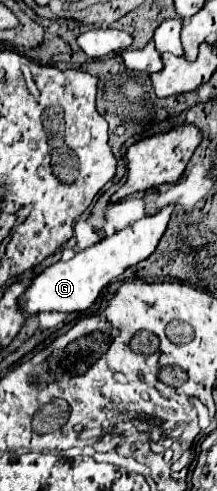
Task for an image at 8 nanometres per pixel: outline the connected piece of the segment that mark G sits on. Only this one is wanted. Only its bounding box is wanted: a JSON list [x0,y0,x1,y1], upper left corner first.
[19,207,173,315]

